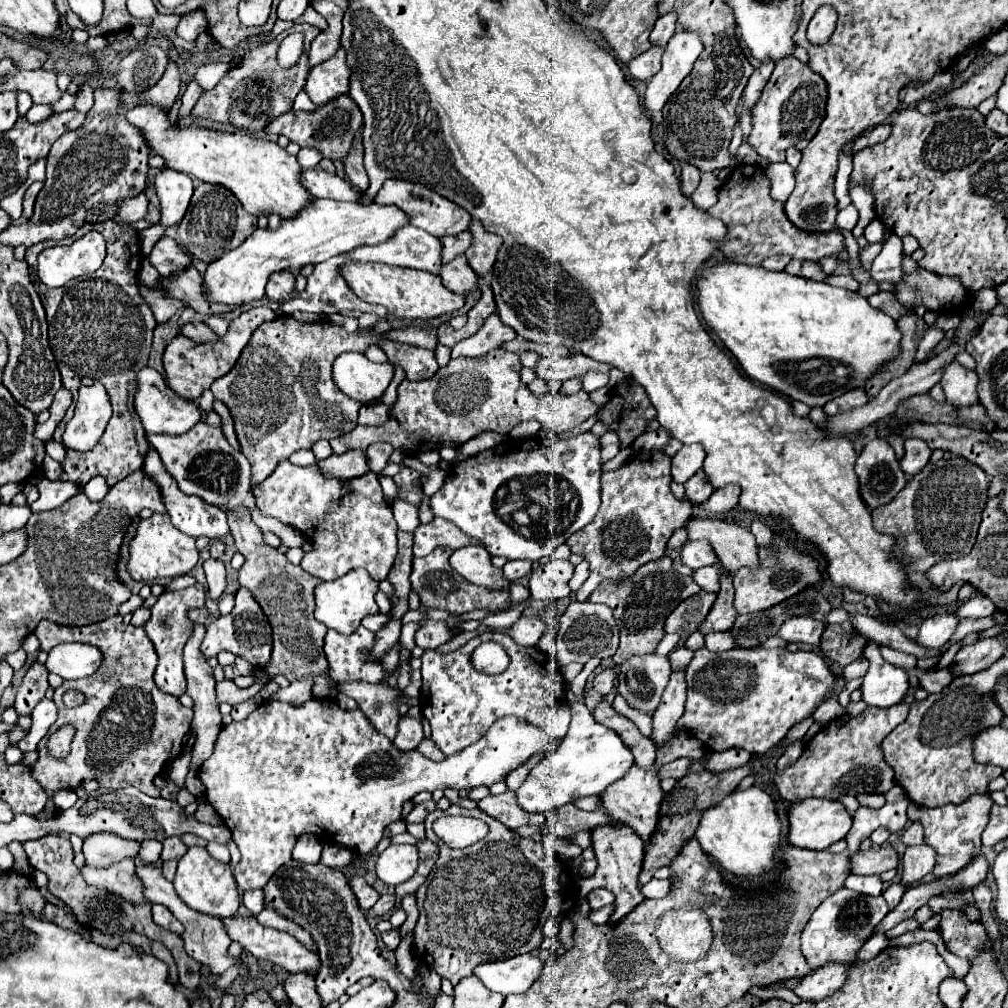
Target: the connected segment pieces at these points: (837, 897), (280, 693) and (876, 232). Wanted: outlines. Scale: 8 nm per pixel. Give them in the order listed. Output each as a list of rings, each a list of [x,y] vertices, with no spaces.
[[[840,888],[836,894],[826,898],[808,920],[802,930],[802,954],[812,968],[820,968],[828,962],[834,964],[852,964],[858,950],[874,934],[878,922],[890,912],[884,896],[866,896],[854,894],[848,888]]]
[[[290,682],[288,688],[282,688],[282,690],[276,690],[270,700],[282,700],[282,702],[288,702],[288,704],[304,704],[306,698],[310,700],[312,698],[312,682]]]
[[[874,218],[874,220],[866,226],[864,236],[868,238],[868,242],[878,242],[878,240],[882,240],[882,236],[884,236],[884,226],[882,226],[882,222],[880,222],[878,218]]]

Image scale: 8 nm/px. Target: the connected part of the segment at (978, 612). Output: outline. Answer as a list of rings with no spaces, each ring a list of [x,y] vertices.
[[[984,594],[974,596],[972,600],[966,600],[958,610],[956,616],[958,618],[986,618],[992,616],[996,612],[996,606],[990,602],[990,598],[986,598]]]

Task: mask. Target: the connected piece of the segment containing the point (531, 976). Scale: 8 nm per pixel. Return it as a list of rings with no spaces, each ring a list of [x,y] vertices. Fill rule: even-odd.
[[[520,954],[520,956],[514,956],[514,958],[506,958],[502,962],[482,962],[474,968],[474,976],[480,978],[480,982],[484,986],[488,986],[492,992],[498,992],[502,996],[508,996],[508,994],[522,994],[526,992],[532,982],[540,976],[542,972],[542,966],[544,962],[538,958],[538,956],[532,956],[532,954]]]

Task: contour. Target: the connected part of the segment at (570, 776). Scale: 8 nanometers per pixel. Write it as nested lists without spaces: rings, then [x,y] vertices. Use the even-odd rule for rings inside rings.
[[[572,702],[570,710],[572,724],[560,748],[536,764],[532,772],[528,772],[522,786],[516,790],[518,806],[526,812],[550,812],[576,798],[602,794],[634,764],[634,756],[622,744],[620,736],[614,730],[598,724],[584,702]]]

